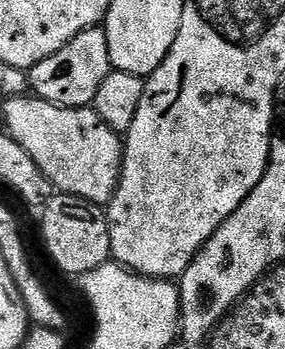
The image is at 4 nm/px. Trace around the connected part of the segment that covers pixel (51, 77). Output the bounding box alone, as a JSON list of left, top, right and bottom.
[28,27,112,108]

